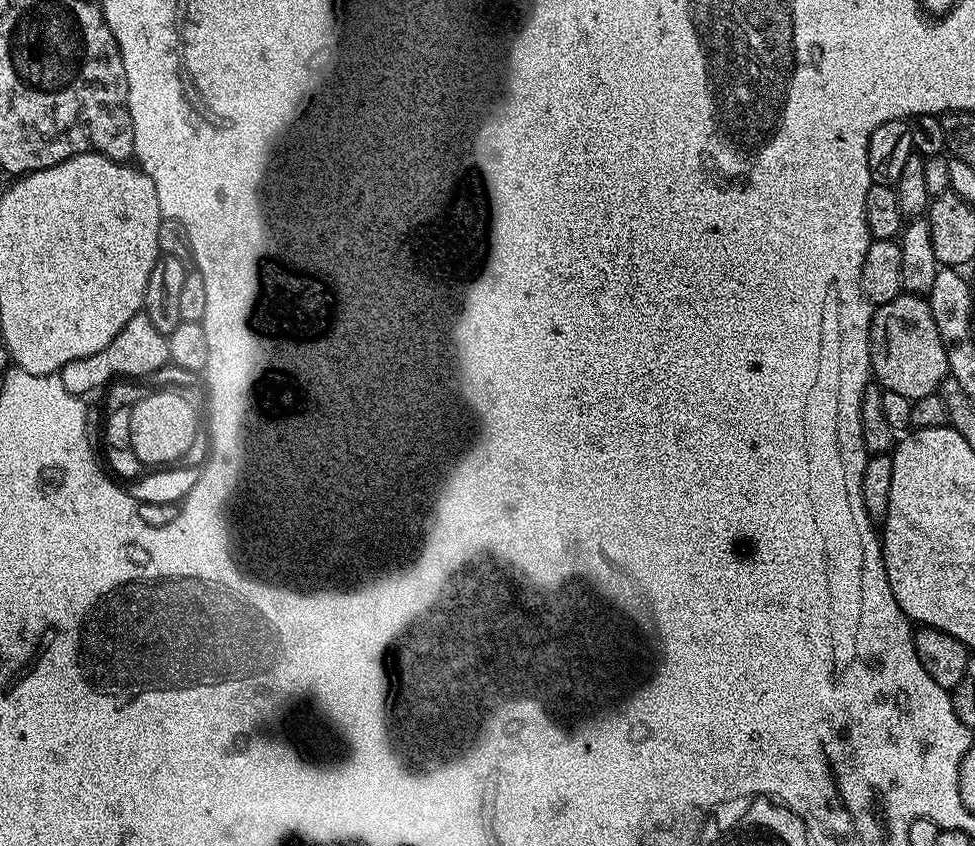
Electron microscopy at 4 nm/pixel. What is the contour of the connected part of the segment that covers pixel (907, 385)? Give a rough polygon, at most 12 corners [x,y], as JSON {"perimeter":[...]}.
{"perimeter":[[923,295],[873,311],[871,375],[905,402],[939,393],[948,346]]}

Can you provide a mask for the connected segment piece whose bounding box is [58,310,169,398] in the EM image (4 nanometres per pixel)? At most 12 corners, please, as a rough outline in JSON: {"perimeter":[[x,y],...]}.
{"perimeter":[[141,310],[108,346],[58,374],[84,398],[168,363],[168,337]]}

